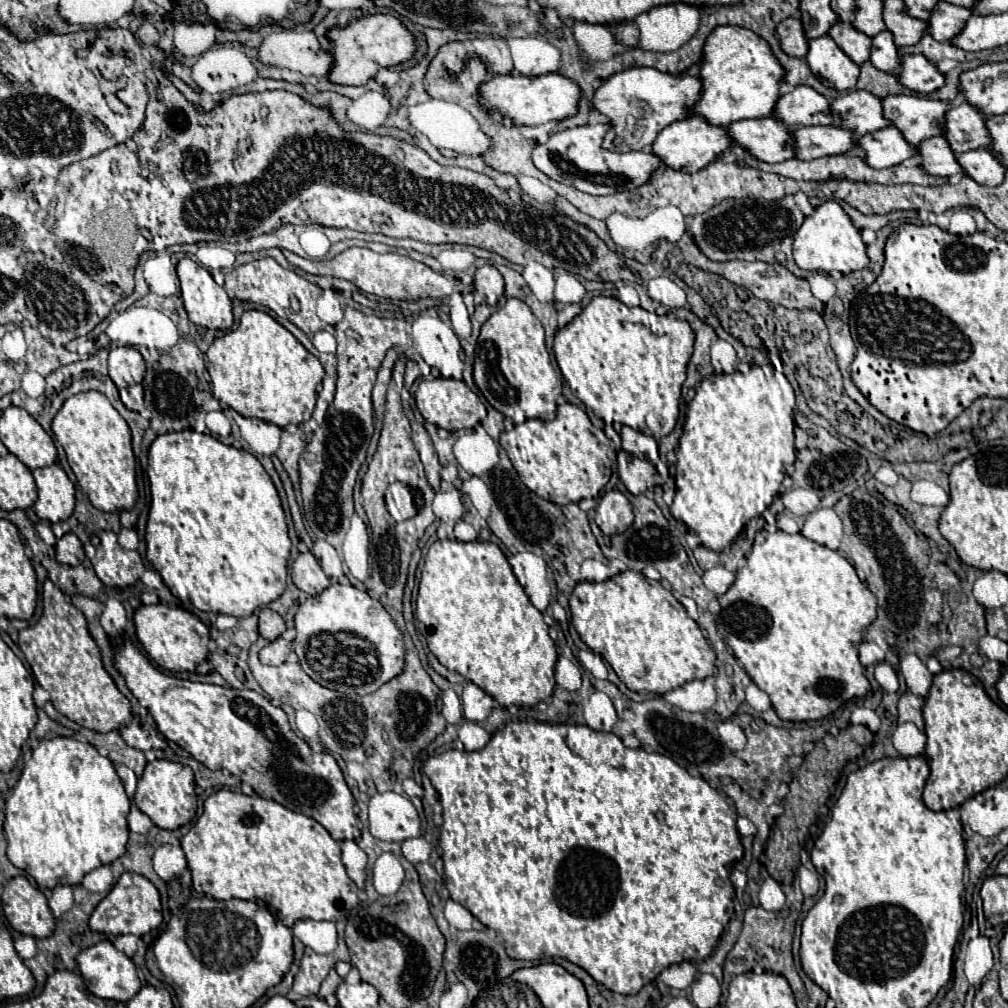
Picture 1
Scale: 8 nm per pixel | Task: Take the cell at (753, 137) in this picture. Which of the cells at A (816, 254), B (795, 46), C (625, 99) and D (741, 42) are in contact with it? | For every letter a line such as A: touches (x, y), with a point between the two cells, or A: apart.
A: apart
B: apart
C: apart
D: touches (750, 118)

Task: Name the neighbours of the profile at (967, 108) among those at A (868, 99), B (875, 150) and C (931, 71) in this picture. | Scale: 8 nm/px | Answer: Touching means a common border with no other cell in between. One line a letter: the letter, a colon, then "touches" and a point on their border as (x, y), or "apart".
A: apart
B: apart
C: apart

